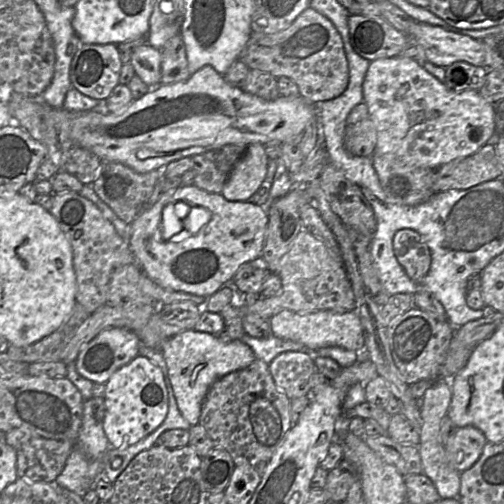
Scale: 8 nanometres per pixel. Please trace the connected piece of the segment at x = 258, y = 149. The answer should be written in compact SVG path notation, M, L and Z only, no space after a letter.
M260 143L249 145L231 170L221 191L223 197L229 201L247 201L262 183L267 164L265 146Z

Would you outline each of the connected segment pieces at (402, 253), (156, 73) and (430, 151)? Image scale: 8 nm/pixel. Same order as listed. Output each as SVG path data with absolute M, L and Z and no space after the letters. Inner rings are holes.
M412 229L398 230L393 237L393 249L407 276L421 284L429 271L431 255L420 234Z
M145 43L132 53L130 63L135 73L149 87L157 87L161 80L161 50Z
M409 58L371 61L362 91L377 131L374 153L393 154L407 165L438 169L476 153L496 132L496 104L487 102L478 91L448 89Z

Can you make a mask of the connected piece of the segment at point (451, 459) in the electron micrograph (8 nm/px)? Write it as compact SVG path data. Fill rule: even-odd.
M471 425L458 428L444 446L449 465L459 473L470 469L480 458L486 442L478 428Z

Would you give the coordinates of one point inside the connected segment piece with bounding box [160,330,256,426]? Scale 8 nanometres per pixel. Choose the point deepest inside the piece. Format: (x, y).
(195, 360)

